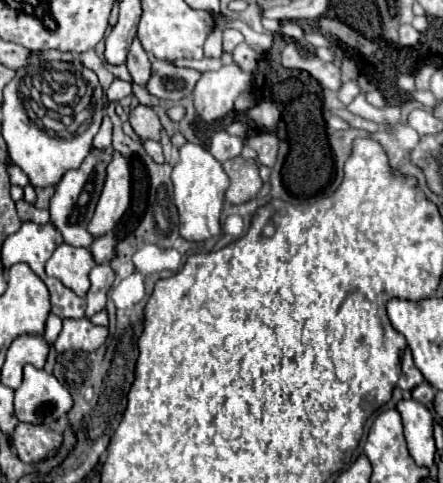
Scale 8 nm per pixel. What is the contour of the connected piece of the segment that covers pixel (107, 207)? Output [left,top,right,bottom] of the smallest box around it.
[88,151,130,237]

